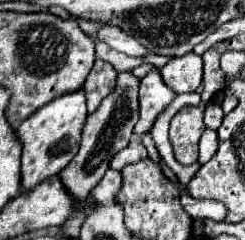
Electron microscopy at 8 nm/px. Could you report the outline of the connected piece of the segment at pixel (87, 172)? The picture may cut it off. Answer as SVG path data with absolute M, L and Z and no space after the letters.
M121 72L117 76L115 90L101 102L99 110L87 118L87 122L83 126L79 154L75 154L75 158L71 160L71 166L67 166L67 170L59 172L59 178L65 186L65 190L75 200L85 200L89 190L103 178L113 154L117 154L121 148L125 148L129 144L131 134L133 134L133 126L139 120L137 90L139 90L139 80L135 76L131 76L129 72Z

